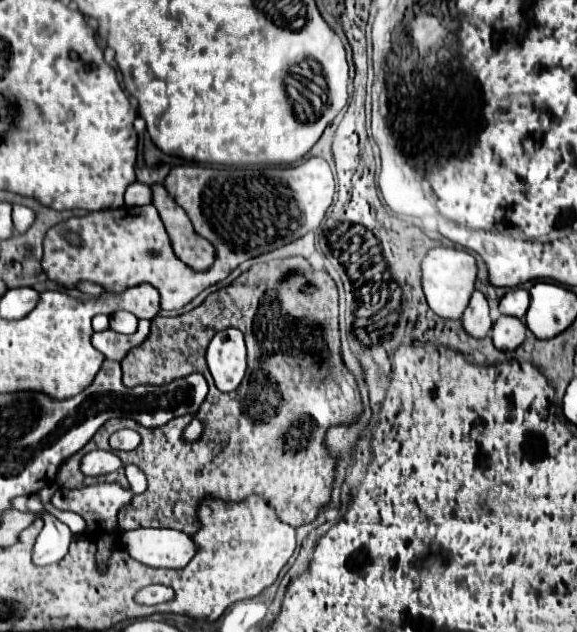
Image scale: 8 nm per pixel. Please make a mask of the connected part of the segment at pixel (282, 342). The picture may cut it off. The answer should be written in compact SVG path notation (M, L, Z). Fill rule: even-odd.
M278 259L268 263L258 263L250 267L250 271L242 273L234 283L222 287L220 291L210 293L202 305L192 309L190 313L178 317L156 317L152 319L150 337L134 347L126 357L122 357L122 381L126 387L134 385L160 385L170 383L178 377L186 377L188 373L202 373L206 379L210 371L206 367L206 347L216 331L224 327L238 327L246 337L248 347L248 371L238 389L230 393L220 393L210 379L210 391L198 409L196 417L202 421L204 431L198 441L186 441L182 437L186 425L190 423L190 415L176 417L168 425L146 429L142 425L112 425L112 421L104 423L94 439L86 443L78 455L72 455L58 471L56 483L60 487L76 489L84 485L92 485L98 481L118 483L124 489L130 489L124 469L108 473L104 477L84 477L80 473L80 459L92 449L104 449L116 453L124 465L134 463L148 477L148 489L142 495L134 495L130 505L124 507L118 515L118 527L122 531L132 531L138 527L166 527L176 529L186 535L198 531L198 505L202 497L216 497L222 501L242 501L248 495L260 495L268 499L274 507L279 519L292 527L300 527L310 523L318 509L324 507L330 499L330 485L334 479L334 461L328 457L324 447L324 433L330 425L350 423L354 415L362 411L360 393L354 383L354 377L346 371L344 363L340 365L340 337L338 337L338 291L334 279L326 271L314 271L306 261L302 265L300 259ZM118 429L134 429L140 433L142 443L134 451L116 451L108 445L108 439Z

